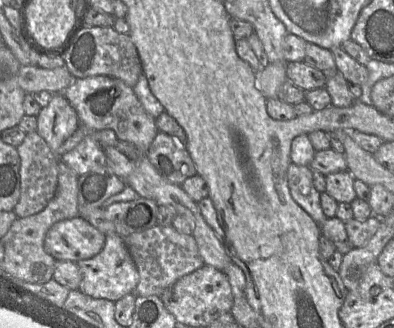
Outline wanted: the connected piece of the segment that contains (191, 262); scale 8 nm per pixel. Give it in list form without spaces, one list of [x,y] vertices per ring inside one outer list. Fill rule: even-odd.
[[[155,225],[123,239],[140,276],[136,296],[160,297],[177,280],[204,265],[194,236],[178,232],[172,225]]]

